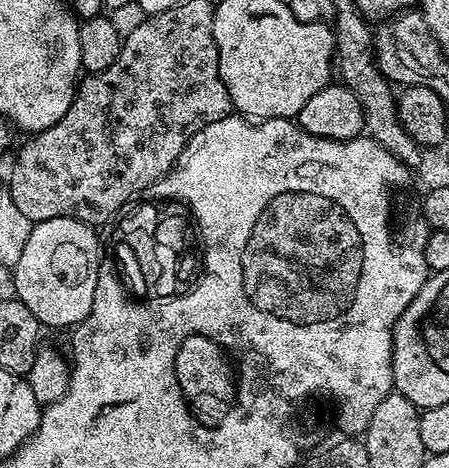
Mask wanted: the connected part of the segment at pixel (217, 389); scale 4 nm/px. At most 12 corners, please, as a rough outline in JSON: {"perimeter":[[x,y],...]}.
{"perimeter":[[190,336],[175,377],[192,414],[220,424],[235,408],[237,368],[227,349]]}

